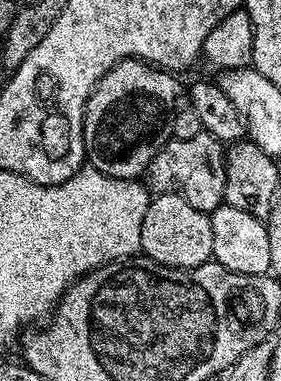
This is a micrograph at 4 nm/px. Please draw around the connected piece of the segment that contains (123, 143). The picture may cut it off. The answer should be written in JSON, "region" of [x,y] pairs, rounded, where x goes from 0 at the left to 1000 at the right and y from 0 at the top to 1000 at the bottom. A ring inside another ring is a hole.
{"region":[[[459,150],[423,160],[338,223],[295,289],[295,386],[320,441],[388,465],[484,467],[577,381],[612,367],[609,315],[641,273],[637,213],[619,189],[569,178],[530,157]]]}

